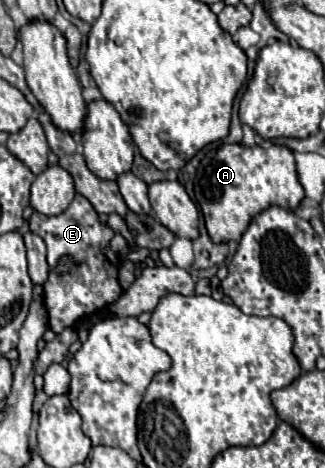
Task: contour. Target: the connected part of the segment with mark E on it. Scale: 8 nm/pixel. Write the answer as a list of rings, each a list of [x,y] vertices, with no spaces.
[[[76,194],[70,208],[58,216],[44,216],[34,212],[28,220],[30,230],[38,234],[48,246],[48,264],[58,266],[60,258],[68,256],[74,266],[68,274],[50,272],[44,284],[44,306],[48,310],[48,326],[54,334],[60,334],[64,328],[76,326],[78,320],[88,318],[90,314],[114,304],[122,294],[118,284],[118,266],[110,262],[110,240],[114,238],[114,230],[108,224],[102,224],[94,206],[82,196]]]

